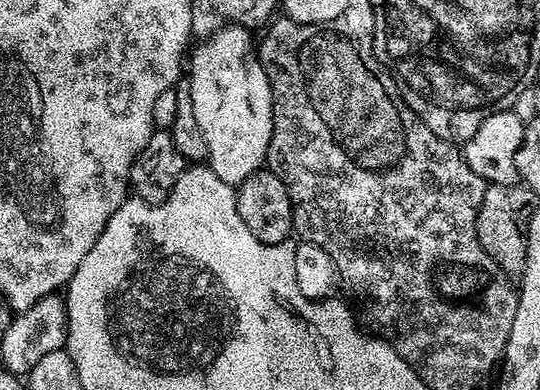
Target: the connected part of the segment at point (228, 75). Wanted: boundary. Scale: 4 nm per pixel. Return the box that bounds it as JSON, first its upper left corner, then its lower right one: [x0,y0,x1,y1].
[186,26,272,187]

